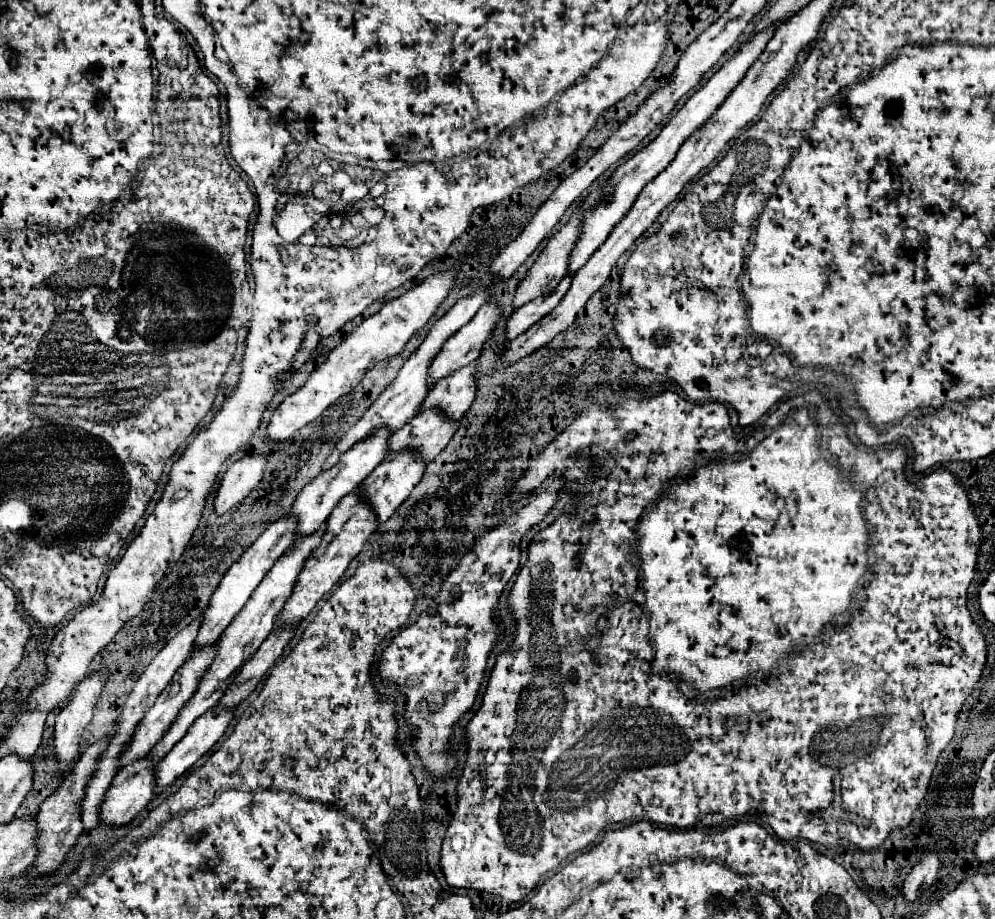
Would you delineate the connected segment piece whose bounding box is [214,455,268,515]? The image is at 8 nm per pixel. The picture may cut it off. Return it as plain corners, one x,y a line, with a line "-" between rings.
246,455
236,461
222,475
218,491
214,495
216,515
224,515
230,507
240,503
260,483
268,455

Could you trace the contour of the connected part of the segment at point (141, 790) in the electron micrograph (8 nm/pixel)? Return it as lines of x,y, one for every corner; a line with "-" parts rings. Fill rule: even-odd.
148,757
126,765
116,773
104,805
100,805
100,823
106,827
124,827
154,799
154,765

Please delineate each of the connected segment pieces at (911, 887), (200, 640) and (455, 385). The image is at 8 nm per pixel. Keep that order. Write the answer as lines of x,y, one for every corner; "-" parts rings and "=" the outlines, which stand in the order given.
926,853
922,857
922,861
912,869
912,873
906,877
904,881
904,899
906,903
912,903
920,893
924,893
926,889
930,889
930,885
936,879
940,861
938,861
938,853
=
280,519
274,521
246,551
244,555
226,571
226,575
222,577
220,585
216,587
216,591
210,597
208,607
202,613
202,623
200,623
200,633
196,635
196,645
194,649
202,649
202,647
210,647
214,645
220,635
224,633
224,629
230,625
230,621
236,617
236,613
246,605
246,601
250,599
252,591
258,587
258,583
262,581
262,577
270,571
270,567
282,557
282,553
292,545
294,541
294,529
296,529
296,521
292,519
=
470,363
466,367
462,367
460,371
452,373
450,377
442,379
424,399
424,407
418,409
418,413
422,413
424,409
430,409
432,405
440,405
440,409
444,409
444,413
448,413
448,417
454,419
462,419
462,415
468,411
468,407
474,401
476,389
474,389
474,371
476,371
476,363

